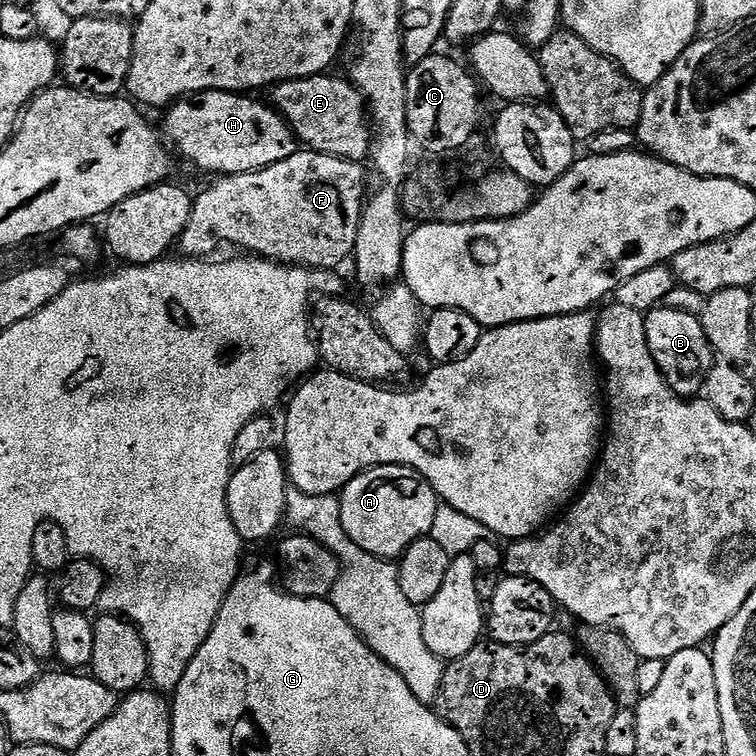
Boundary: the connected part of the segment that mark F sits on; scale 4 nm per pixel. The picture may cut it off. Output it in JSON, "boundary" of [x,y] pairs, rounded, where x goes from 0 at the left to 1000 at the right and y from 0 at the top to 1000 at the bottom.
{"boundary":[[[394,198],[389,204],[384,204],[384,209],[376,210],[374,214],[362,214],[347,225],[282,237],[282,243],[271,254],[263,255],[261,253],[258,255],[254,266],[251,294],[246,294],[246,304],[241,304],[238,311],[237,332],[243,332],[239,335],[249,341],[275,341],[282,337],[279,333],[284,331],[286,321],[303,323],[307,328],[317,328],[312,331],[316,331],[319,335],[347,339],[351,344],[364,344],[372,349],[405,354],[427,354],[430,357],[448,356],[448,349],[464,340],[468,331],[468,320],[474,315],[474,294],[479,288],[479,278],[481,276],[481,266],[484,263],[484,249],[481,254],[481,222],[483,218],[480,216],[468,212],[447,209],[446,206],[411,198]]]}

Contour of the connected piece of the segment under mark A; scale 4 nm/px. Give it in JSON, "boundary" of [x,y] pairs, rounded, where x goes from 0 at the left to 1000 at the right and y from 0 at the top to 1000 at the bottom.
{"boundary":[[[503,614],[489,619],[448,652],[452,696],[479,728],[496,735],[529,738],[540,721],[565,710],[574,694],[579,657],[566,635],[532,614]]]}

